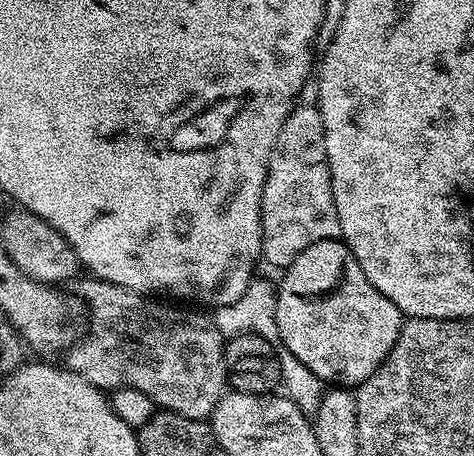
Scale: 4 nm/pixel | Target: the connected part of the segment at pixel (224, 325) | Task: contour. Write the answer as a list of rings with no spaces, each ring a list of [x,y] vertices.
[[[252,277],[245,292],[241,292],[240,298],[233,300],[233,304],[225,304],[214,311],[215,327],[222,332],[224,339],[233,338],[236,334],[256,334],[261,336],[261,340],[269,340],[269,344],[273,344],[273,348],[277,352],[277,360],[281,360],[283,378],[291,385],[289,397],[299,403],[303,414],[314,416],[319,407],[319,401],[323,398],[324,383],[319,381],[316,374],[309,372],[309,368],[305,368],[305,364],[301,364],[301,360],[297,360],[297,356],[293,356],[293,352],[289,352],[289,348],[283,346],[281,332],[277,332],[277,320],[275,319],[277,316],[276,283],[259,277]]]

